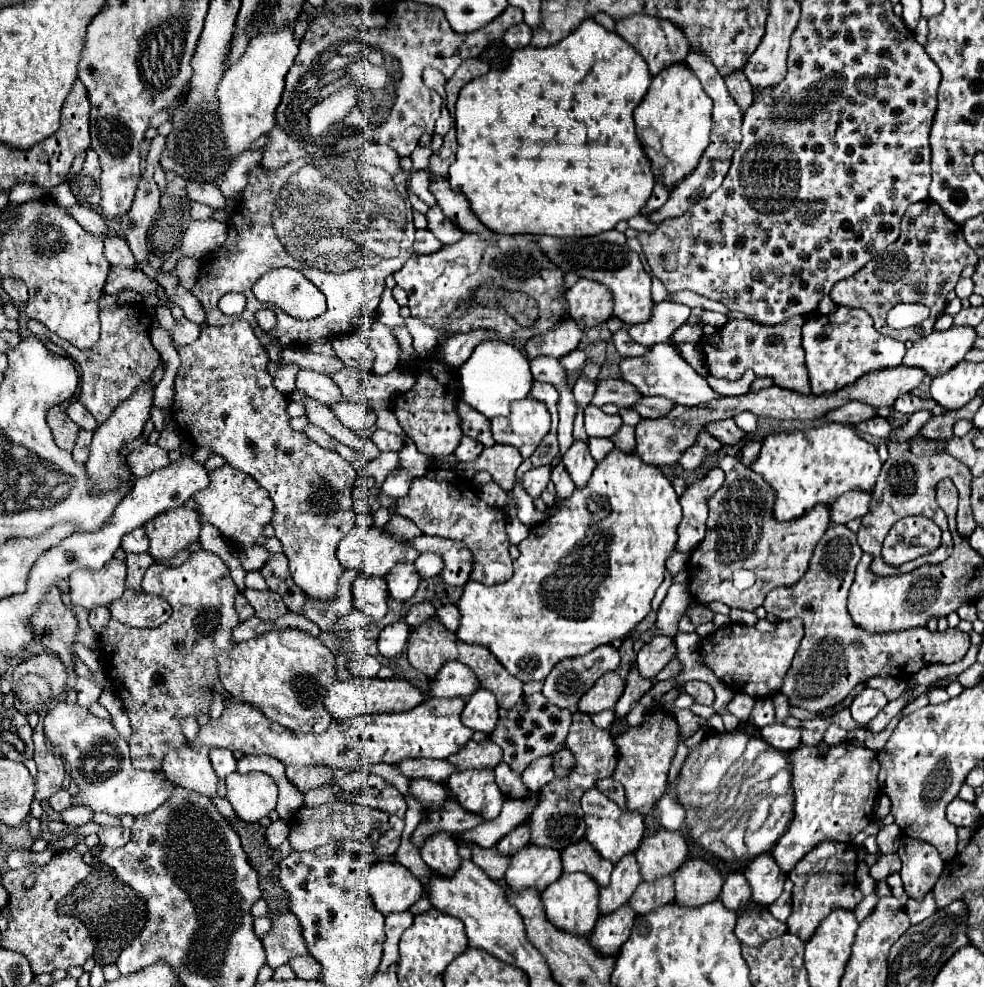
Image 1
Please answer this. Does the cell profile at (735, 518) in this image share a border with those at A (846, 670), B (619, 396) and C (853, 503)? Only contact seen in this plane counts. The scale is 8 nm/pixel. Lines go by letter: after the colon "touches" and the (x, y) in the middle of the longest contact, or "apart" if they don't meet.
A: touches (805, 572)
B: apart
C: touches (828, 516)

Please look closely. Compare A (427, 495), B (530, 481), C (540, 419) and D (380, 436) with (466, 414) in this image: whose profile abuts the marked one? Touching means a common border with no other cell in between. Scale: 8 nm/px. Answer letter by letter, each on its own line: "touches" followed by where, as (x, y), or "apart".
A: apart
B: apart
C: touches (491, 432)
D: apart

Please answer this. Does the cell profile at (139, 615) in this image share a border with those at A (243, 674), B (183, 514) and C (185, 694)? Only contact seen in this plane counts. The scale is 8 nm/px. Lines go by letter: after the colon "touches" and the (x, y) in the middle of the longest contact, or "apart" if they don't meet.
A: apart
B: touches (151, 557)
C: touches (154, 596)

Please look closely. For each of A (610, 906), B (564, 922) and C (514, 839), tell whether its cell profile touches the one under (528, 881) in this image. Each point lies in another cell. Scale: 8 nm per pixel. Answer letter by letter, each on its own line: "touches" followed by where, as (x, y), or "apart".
A: apart
B: touches (552, 883)
C: touches (518, 851)

